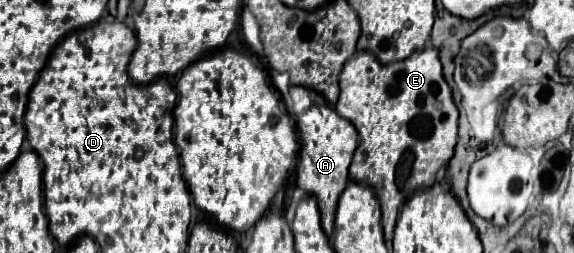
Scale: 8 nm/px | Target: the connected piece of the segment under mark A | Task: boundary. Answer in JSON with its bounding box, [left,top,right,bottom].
[291,87,357,237]

